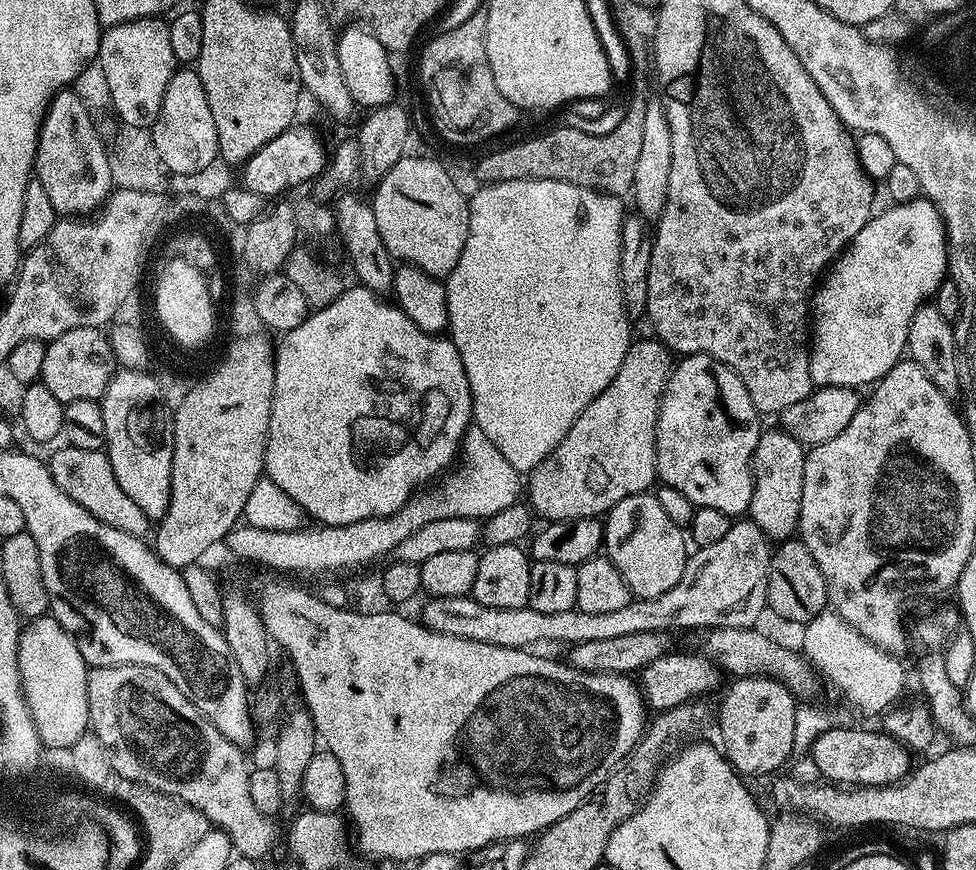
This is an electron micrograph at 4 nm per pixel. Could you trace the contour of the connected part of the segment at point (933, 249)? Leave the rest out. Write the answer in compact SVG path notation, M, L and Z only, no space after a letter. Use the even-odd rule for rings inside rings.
M917 198L914 200L907 200L905 204L893 203L892 208L888 208L884 213L873 215L872 219L866 222L866 226L862 226L862 230L858 230L858 234L852 239L851 244L832 261L830 267L827 269L826 275L819 281L818 287L812 293L812 299L810 301L810 351L808 354L808 361L810 362L810 378L812 379L813 385L816 388L854 388L857 390L863 389L863 384L868 384L867 386L875 385L877 380L881 380L888 371L895 366L900 359L905 355L906 349L908 347L908 335L910 334L910 322L914 322L914 314L920 305L925 303L929 298L935 297L938 286L942 281L948 276L948 236L944 232L944 220L940 216L940 211L936 209L935 204L927 198Z

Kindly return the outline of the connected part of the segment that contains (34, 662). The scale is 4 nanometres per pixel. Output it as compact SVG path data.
M51 614L29 619L21 627L18 642L18 670L20 671L20 685L28 703L30 714L34 718L34 726L40 735L41 745L66 750L84 732L89 731L88 699L86 698L86 682L90 671L88 663L82 658L74 638L60 625Z

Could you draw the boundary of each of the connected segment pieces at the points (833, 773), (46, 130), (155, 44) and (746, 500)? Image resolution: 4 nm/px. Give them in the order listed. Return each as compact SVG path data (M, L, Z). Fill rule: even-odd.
M827 728L817 731L816 739L810 745L812 764L824 775L821 777L825 781L840 786L881 788L887 784L899 784L908 775L909 749L887 732L871 732L868 728Z
M73 90L58 92L48 103L36 147L34 178L46 190L57 217L87 218L103 206L114 191L110 152L100 141L94 113Z
M147 16L141 20L131 20L121 24L105 27L100 34L100 54L98 63L106 74L110 88L111 111L116 111L119 123L126 127L142 127L151 129L158 118L158 110L162 110L162 98L166 98L166 86L170 86L170 78L178 67L174 58L174 49L170 47L170 30L163 19Z
M686 356L675 361L668 374L668 385L660 403L660 417L656 427L656 475L667 487L690 498L696 508L722 510L733 518L745 515L754 494L752 455L762 431L761 413L756 411L742 378L722 362L709 356Z

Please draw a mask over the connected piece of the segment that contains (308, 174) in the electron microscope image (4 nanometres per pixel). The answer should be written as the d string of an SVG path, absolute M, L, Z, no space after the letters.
M293 126L287 128L282 134L278 134L278 138L266 142L262 150L258 150L249 160L244 161L242 186L250 194L271 198L279 192L288 192L291 188L306 183L307 180L308 183L315 181L316 177L325 171L325 168L324 144L316 137L315 130Z

